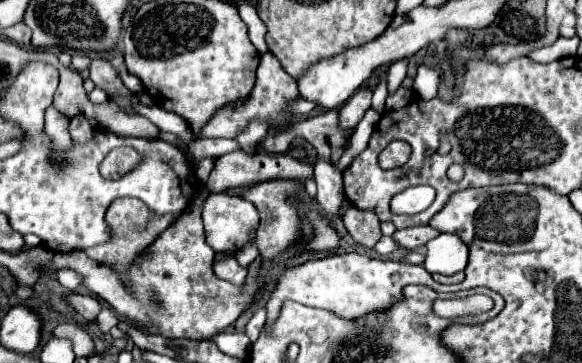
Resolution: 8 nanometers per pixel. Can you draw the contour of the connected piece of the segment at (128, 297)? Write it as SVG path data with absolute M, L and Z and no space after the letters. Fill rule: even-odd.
M208 187L196 191L184 215L180 215L164 233L160 233L146 247L146 251L136 257L136 261L128 269L128 281L120 279L120 275L112 267L92 261L82 251L54 253L48 269L72 269L80 273L82 285L92 295L104 299L118 315L142 325L152 335L162 335L168 339L212 339L216 333L232 325L254 303L254 295L260 289L256 275L262 259L258 257L248 265L248 277L244 285L232 285L212 273L216 251L204 241L202 229L202 205L208 195ZM136 275L138 291L134 291L130 283L130 279Z

